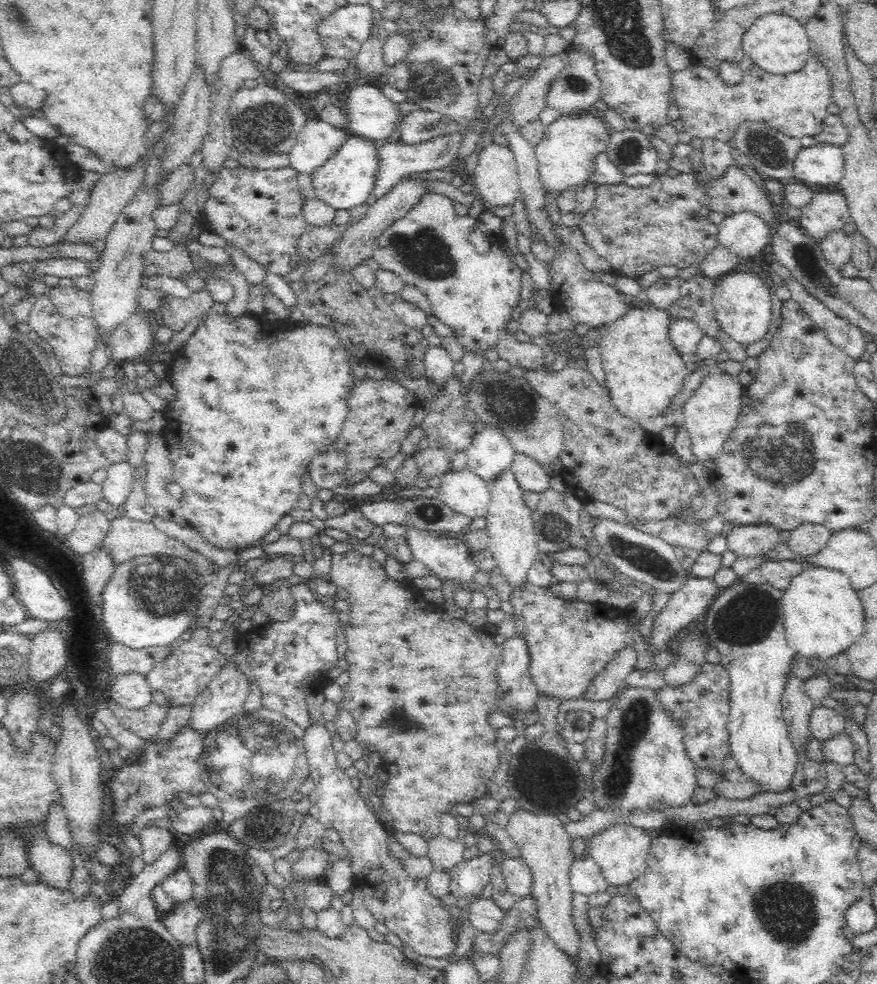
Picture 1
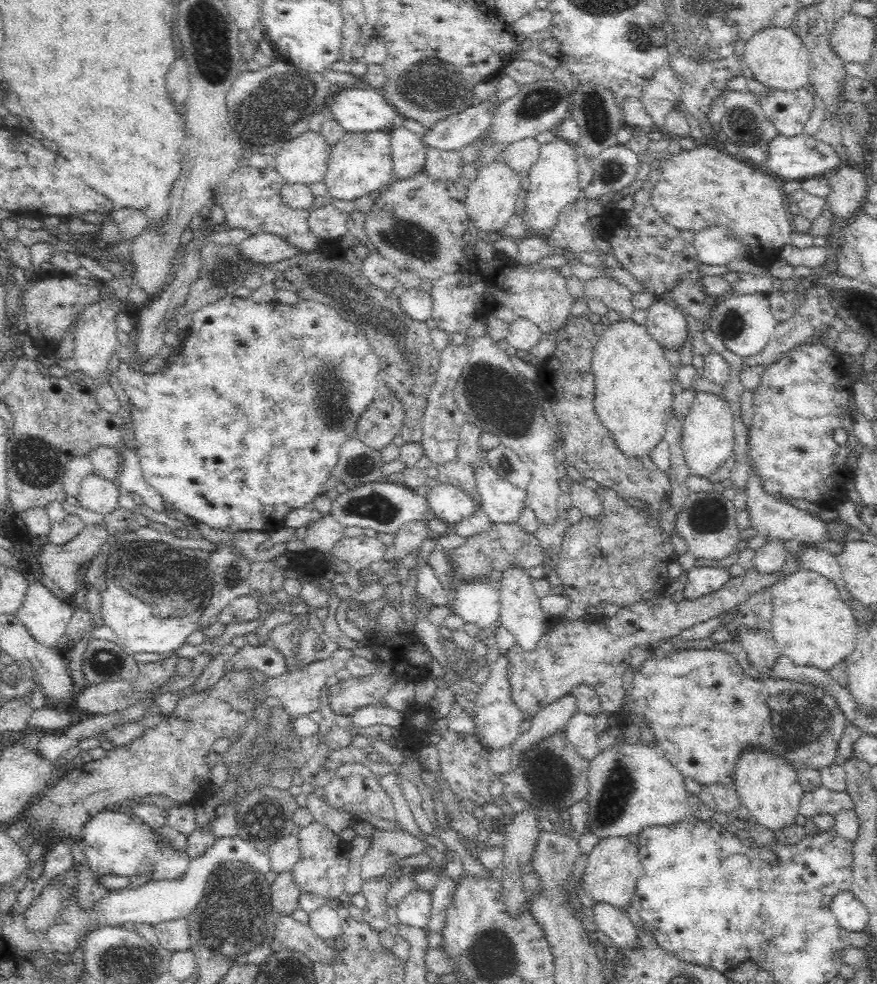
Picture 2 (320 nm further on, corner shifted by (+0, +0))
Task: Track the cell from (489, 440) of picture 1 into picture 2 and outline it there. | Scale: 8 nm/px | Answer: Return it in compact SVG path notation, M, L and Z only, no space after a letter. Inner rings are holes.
M484 462L475 474L480 500L483 502L481 508L490 517L490 520L496 524L516 523L522 509L527 506L525 491L500 479L500 476L497 476L497 473L490 468L487 462Z

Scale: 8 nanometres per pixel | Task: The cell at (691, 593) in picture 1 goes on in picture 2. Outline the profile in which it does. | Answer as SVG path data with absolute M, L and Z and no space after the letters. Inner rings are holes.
M700 566L687 572L685 598L694 600L720 590L732 578L726 567Z

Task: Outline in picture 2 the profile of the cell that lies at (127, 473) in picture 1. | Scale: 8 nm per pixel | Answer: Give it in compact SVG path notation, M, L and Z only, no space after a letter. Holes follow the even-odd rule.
M90 474L82 480L80 490L76 496L78 506L98 514L108 514L118 508L119 486Z

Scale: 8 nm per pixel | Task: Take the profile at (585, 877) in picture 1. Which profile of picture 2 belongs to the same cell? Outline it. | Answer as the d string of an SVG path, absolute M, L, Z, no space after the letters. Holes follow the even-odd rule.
M596 903L590 912L592 920L598 925L598 929L604 932L612 945L622 950L638 950L637 928L635 928L623 910L613 908L608 904Z

